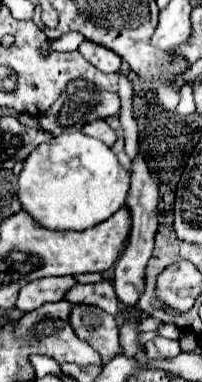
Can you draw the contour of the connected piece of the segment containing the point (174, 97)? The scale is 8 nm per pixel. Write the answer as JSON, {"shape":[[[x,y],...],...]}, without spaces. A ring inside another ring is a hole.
{"shape":[[[160,84],[160,86],[157,87],[156,98],[160,101],[163,108],[165,108],[165,110],[169,110],[169,112],[173,112],[176,109],[180,100],[179,93],[172,87],[164,84]]]}

